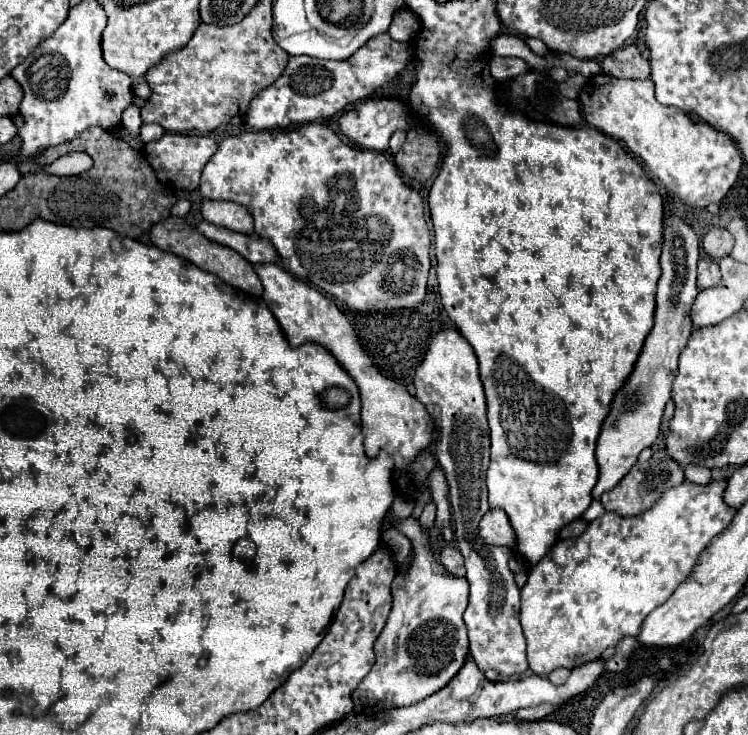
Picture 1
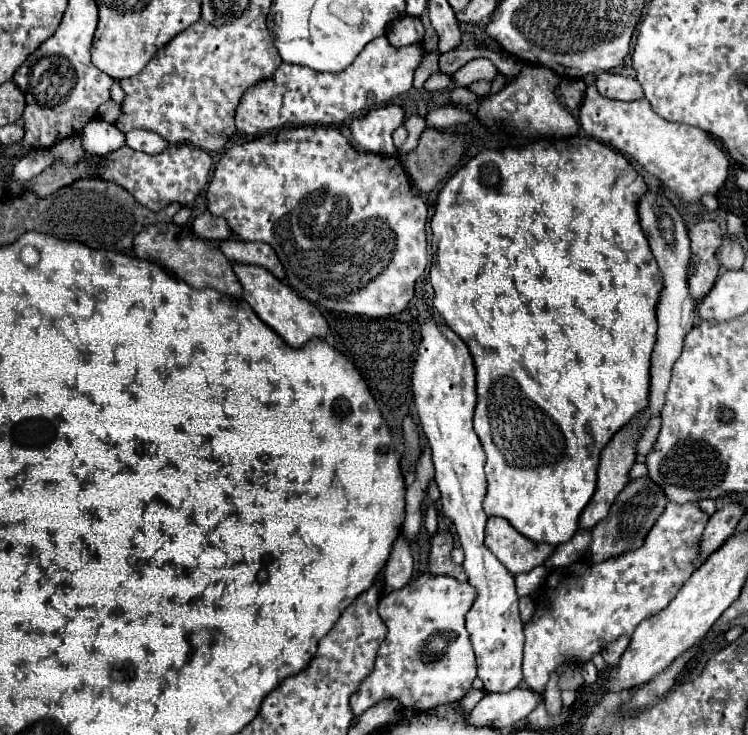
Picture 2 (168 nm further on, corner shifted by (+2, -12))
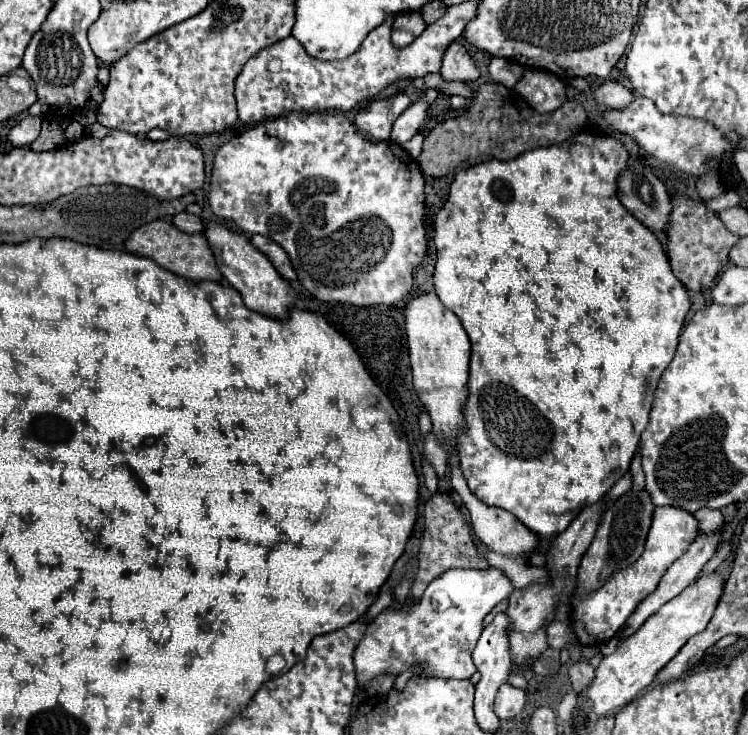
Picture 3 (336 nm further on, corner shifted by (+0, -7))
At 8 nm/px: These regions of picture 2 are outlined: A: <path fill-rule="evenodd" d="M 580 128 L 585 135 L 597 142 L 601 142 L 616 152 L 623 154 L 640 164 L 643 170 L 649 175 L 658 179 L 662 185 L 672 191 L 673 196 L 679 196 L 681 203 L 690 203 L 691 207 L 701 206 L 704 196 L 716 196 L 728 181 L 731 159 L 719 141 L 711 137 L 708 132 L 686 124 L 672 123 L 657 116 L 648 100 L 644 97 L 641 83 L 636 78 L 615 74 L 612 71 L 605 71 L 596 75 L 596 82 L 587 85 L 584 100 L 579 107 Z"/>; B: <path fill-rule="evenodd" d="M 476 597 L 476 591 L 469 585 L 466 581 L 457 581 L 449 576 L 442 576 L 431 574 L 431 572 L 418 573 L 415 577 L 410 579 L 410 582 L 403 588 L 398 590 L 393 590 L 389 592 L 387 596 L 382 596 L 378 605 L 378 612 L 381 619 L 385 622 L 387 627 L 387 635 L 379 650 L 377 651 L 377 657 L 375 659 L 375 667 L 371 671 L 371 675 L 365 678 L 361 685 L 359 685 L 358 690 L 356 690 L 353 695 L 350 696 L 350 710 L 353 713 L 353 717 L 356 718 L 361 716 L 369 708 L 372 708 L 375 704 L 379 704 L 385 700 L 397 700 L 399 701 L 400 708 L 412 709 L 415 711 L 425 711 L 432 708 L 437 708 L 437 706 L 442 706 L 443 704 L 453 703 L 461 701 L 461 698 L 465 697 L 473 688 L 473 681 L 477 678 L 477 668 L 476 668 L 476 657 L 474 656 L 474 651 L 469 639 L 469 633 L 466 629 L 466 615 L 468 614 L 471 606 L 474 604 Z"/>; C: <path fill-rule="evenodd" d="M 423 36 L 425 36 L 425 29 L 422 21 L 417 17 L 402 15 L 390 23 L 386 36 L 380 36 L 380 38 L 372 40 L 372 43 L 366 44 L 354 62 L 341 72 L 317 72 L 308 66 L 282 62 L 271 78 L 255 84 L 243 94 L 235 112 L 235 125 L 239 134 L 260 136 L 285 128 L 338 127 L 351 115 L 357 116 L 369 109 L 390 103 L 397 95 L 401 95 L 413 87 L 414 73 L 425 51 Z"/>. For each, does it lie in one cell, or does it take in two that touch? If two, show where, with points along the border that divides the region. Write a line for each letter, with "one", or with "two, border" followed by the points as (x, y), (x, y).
A: two, border (594, 84), (602, 95), (612, 99), (632, 100), (644, 97)
B: one
C: two, border (386, 36), (386, 39), (394, 46), (402, 46), (414, 42), (422, 44)

